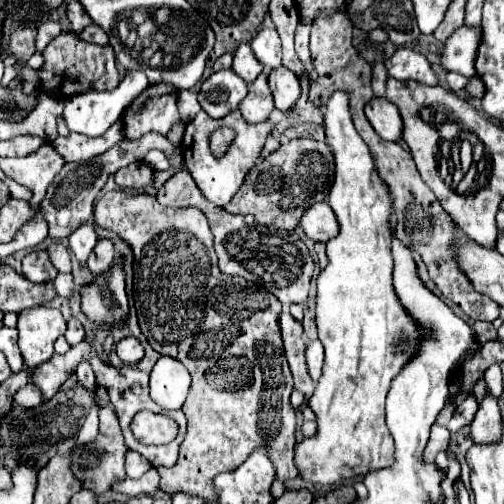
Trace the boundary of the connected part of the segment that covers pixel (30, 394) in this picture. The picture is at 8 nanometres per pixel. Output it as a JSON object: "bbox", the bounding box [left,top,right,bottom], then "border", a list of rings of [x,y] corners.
{"bbox":[12,385,42,409],"border":[[[26,385],[26,387],[22,387],[14,395],[14,401],[12,403],[18,405],[18,407],[22,407],[22,409],[32,409],[32,407],[38,407],[42,403],[42,395],[40,395],[40,391],[36,387]]]}

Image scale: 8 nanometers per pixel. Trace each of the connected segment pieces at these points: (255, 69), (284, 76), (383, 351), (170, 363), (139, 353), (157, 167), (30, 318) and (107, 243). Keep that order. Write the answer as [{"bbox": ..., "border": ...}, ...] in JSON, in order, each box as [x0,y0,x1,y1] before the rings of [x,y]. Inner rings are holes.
[{"bbox":[232,43,262,81],"border":[[[242,43],[236,53],[234,53],[234,65],[232,69],[244,79],[244,81],[254,81],[262,73],[262,63],[254,57],[252,47],[248,43]]]},{"bbox":[270,67,300,113],"border":[[[278,67],[270,73],[270,89],[274,93],[274,103],[276,109],[280,109],[282,113],[290,111],[298,97],[300,97],[300,81],[292,71],[286,71],[286,67]]]},{"bbox":[296,91,426,485],"border":[[[336,91],[326,103],[324,129],[326,143],[330,145],[336,163],[328,203],[338,217],[340,233],[326,243],[328,267],[318,277],[316,323],[318,337],[326,351],[326,361],[322,369],[324,373],[310,397],[310,407],[318,415],[318,433],[312,439],[304,439],[296,445],[296,465],[306,481],[318,485],[334,485],[340,483],[344,477],[360,477],[368,471],[384,469],[394,463],[394,439],[384,421],[384,399],[388,395],[392,379],[418,353],[418,343],[426,339],[426,331],[418,327],[418,321],[414,321],[414,317],[410,317],[402,303],[398,303],[392,285],[392,199],[388,185],[378,175],[368,145],[354,129],[348,91]]]},{"bbox":[150,357,190,411],"border":[[[162,357],[150,373],[150,395],[162,411],[180,409],[190,389],[190,373],[172,357]]]},{"bbox":[116,335,144,363],"border":[[[128,335],[128,337],[124,337],[124,339],[120,339],[116,343],[116,355],[124,363],[136,363],[136,361],[140,361],[144,357],[144,349],[142,349],[142,345],[140,345],[140,341],[136,337]]]},{"bbox":[142,149,172,171],"border":[[[152,149],[148,151],[148,155],[142,159],[146,161],[146,165],[154,171],[168,171],[172,167],[172,161],[170,161],[170,155],[164,153],[164,151],[158,151],[158,149]]]},{"bbox":[18,307,66,367],"border":[[[34,307],[18,315],[18,347],[26,367],[46,363],[54,355],[54,343],[66,331],[66,321],[58,309]]]},{"bbox":[88,239,116,277],"border":[[[102,239],[98,241],[96,249],[92,251],[90,259],[88,259],[88,269],[92,271],[94,277],[106,275],[106,271],[110,271],[110,267],[116,263],[116,253],[114,253],[114,245],[110,239]]]}]

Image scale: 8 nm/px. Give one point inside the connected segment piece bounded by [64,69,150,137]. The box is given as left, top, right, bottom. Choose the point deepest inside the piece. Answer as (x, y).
(93, 113)

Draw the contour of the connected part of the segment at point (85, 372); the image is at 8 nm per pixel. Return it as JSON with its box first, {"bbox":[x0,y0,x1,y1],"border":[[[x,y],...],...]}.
{"bbox":[76,361,96,389],"border":[[[82,361],[82,363],[78,365],[78,369],[76,369],[76,375],[78,375],[78,381],[80,381],[82,385],[86,385],[88,389],[96,389],[96,377],[94,377],[94,371],[92,371],[90,363]]]}

